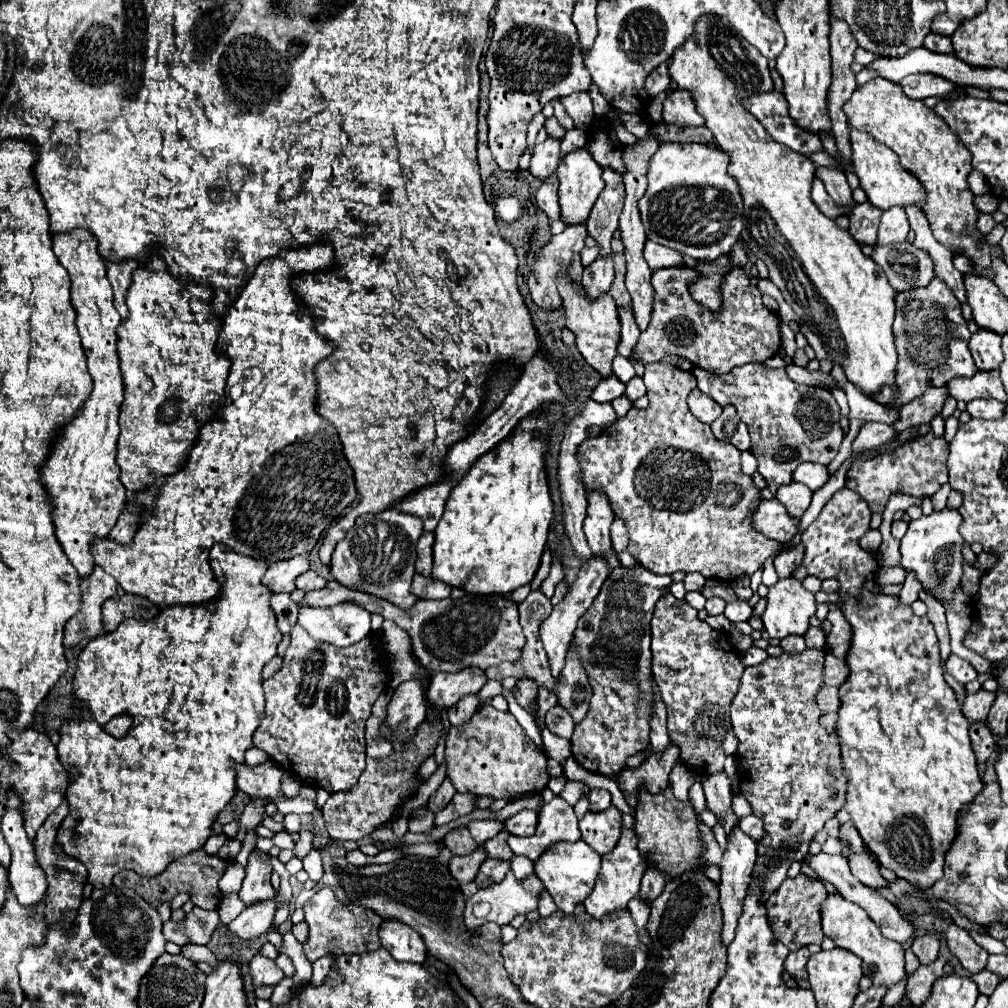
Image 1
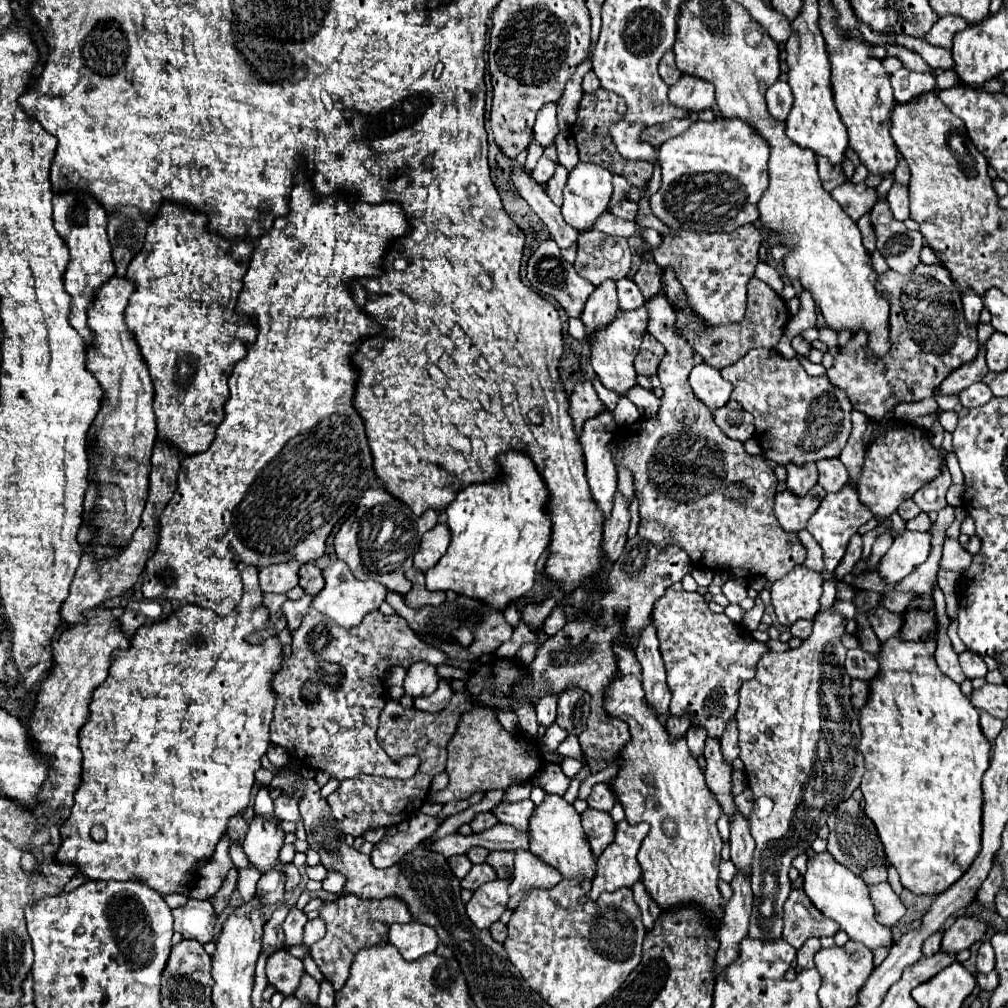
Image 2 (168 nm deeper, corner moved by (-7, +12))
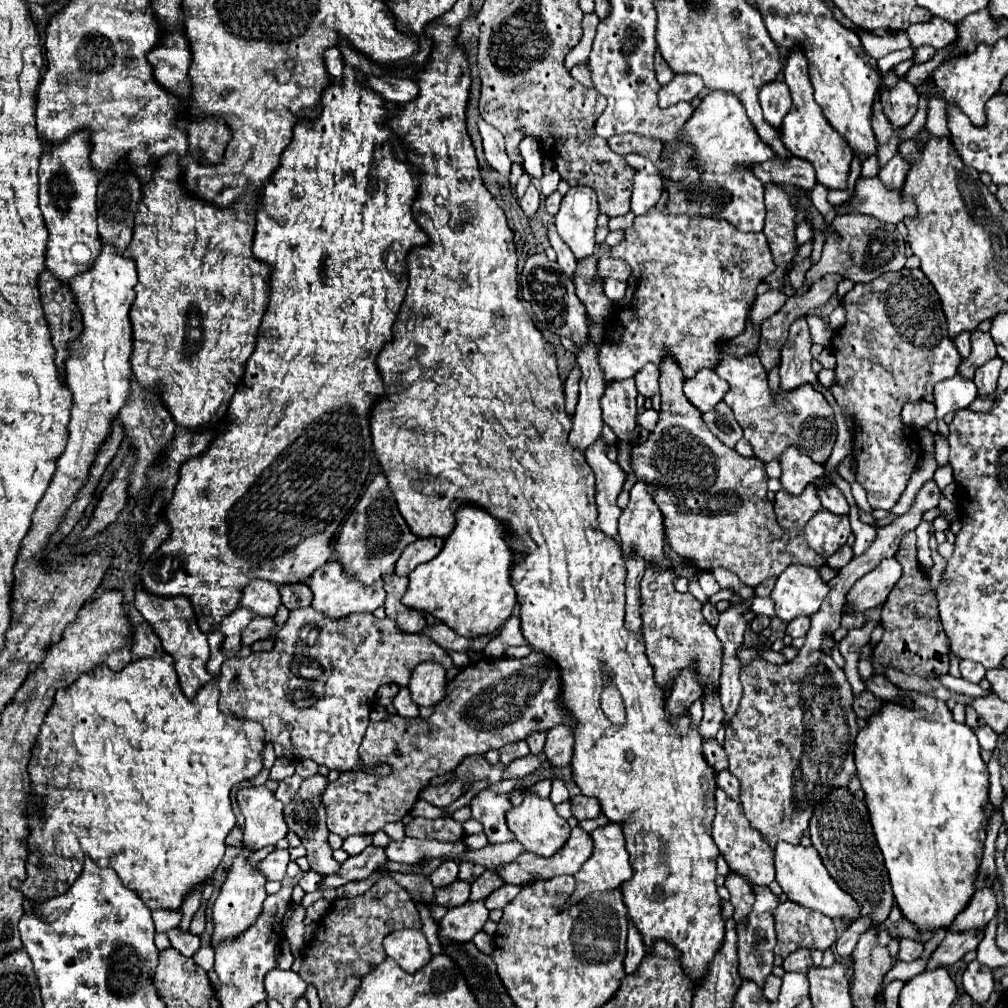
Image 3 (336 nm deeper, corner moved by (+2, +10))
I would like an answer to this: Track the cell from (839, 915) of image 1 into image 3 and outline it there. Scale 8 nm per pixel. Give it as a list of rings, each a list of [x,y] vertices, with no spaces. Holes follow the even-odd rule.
[[[780,842],[776,846],[776,856],[774,856],[774,866],[776,866],[776,880],[782,886],[782,892],[788,896],[788,900],[822,912],[824,916],[832,918],[832,920],[850,920],[854,922],[860,916],[860,902],[856,902],[852,896],[848,896],[844,890],[840,890],[840,886],[836,884],[836,880],[828,874],[826,866],[822,864],[818,852],[814,846],[794,846],[788,842]]]

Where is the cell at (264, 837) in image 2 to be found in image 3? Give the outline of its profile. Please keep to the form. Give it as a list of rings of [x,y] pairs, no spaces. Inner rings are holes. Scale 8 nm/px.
[[[248,786],[236,794],[240,812],[246,818],[242,846],[250,852],[264,846],[276,846],[288,832],[282,804],[266,786]]]

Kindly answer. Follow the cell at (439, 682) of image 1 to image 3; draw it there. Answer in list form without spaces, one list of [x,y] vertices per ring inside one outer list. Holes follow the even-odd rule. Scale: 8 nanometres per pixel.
[[[400,688],[398,696],[394,698],[394,708],[404,718],[416,718],[418,716],[418,706],[412,702],[410,696],[406,696],[406,688]]]

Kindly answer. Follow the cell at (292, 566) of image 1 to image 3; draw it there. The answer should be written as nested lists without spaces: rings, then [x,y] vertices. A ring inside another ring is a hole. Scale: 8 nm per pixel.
[[[254,578],[242,592],[242,606],[254,610],[258,616],[274,616],[280,606],[280,590],[274,582]]]

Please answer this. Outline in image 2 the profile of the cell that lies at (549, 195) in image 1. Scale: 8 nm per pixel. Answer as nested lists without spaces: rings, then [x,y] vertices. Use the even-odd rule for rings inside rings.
[[[559,164],[557,170],[555,170],[555,174],[553,174],[553,178],[547,184],[549,198],[559,207],[563,204],[563,188],[565,188],[565,182],[567,182],[567,170]]]

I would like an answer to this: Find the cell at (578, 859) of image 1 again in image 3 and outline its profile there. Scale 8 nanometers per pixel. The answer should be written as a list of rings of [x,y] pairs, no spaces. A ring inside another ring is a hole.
[[[526,794],[518,808],[508,810],[506,820],[508,820],[510,832],[524,846],[524,850],[532,852],[536,856],[542,856],[542,858],[548,858],[548,856],[556,854],[570,838],[570,826],[562,816],[558,816],[550,798],[540,798],[540,796],[534,796],[534,794]]]

